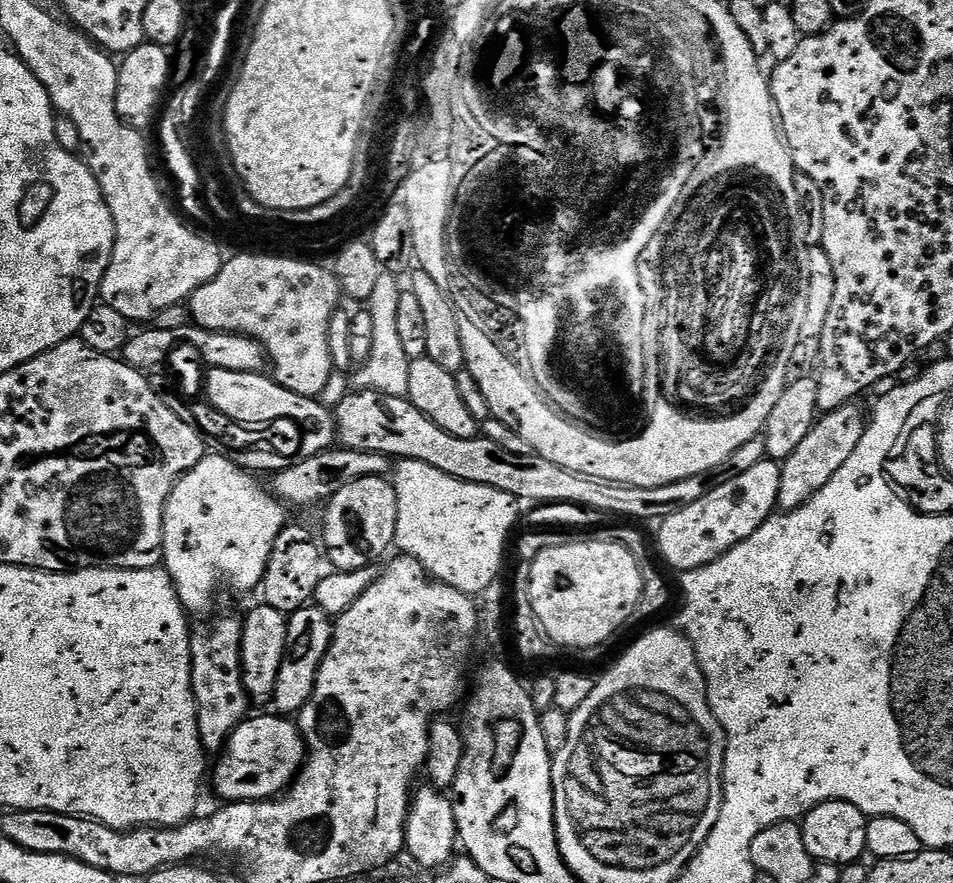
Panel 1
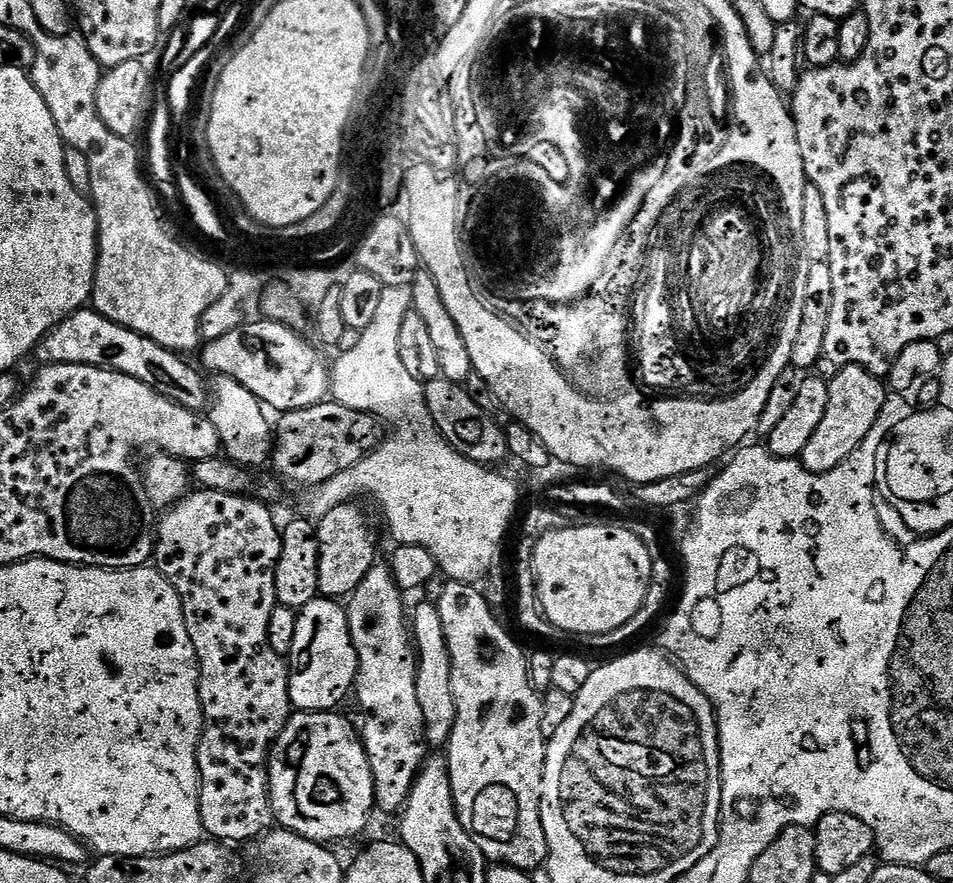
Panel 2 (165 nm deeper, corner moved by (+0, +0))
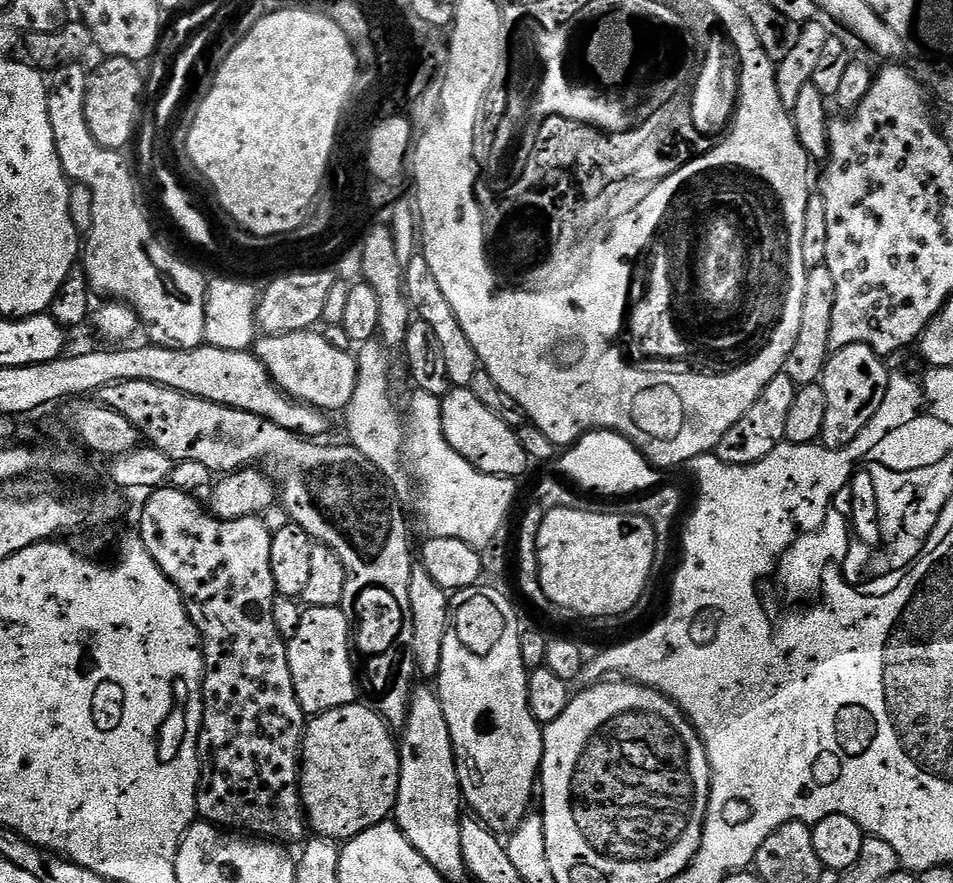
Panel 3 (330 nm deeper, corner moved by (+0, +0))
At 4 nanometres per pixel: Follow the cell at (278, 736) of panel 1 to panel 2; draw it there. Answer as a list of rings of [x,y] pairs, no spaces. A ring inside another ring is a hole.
[[[293,711],[288,717],[284,728],[276,736],[276,741],[272,744],[272,750],[268,753],[268,798],[272,802],[272,814],[275,823],[285,832],[293,832],[307,840],[313,840],[315,844],[325,846],[335,845],[335,840],[348,840],[351,836],[356,836],[368,824],[372,812],[376,808],[376,794],[374,792],[374,774],[370,770],[368,755],[364,749],[364,744],[360,741],[357,729],[352,728],[340,717],[339,711],[331,712],[297,712]]]

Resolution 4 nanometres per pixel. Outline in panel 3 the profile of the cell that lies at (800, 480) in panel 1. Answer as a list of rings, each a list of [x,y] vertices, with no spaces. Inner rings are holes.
[[[865,344],[837,348],[829,355],[822,383],[826,390],[826,422],[822,426],[820,440],[825,448],[845,448],[862,434],[862,430],[878,414],[878,406],[888,393],[888,377],[885,357]]]

